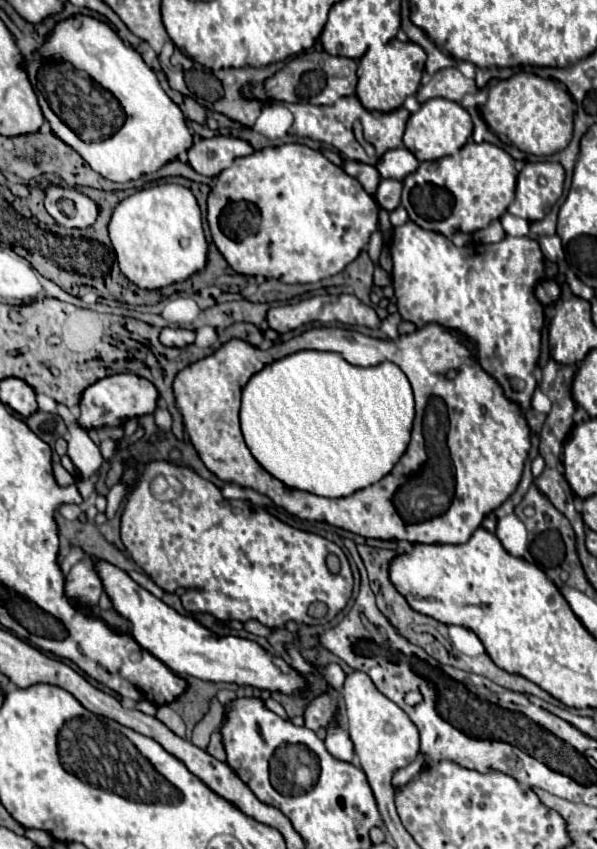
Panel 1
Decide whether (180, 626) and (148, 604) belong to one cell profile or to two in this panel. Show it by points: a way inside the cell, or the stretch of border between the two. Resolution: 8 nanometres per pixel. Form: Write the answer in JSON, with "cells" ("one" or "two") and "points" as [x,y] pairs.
{"cells":"one","points":[[164,614]]}

